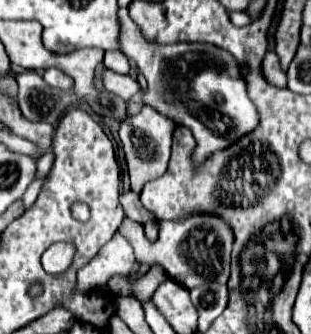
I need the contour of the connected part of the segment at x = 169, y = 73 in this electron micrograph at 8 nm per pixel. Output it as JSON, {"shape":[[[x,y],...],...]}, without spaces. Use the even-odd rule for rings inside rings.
{"shape":[[[139,39],[131,55],[147,77],[147,89],[141,95],[143,103],[193,131],[197,139],[195,159],[205,161],[213,151],[233,145],[235,139],[257,127],[255,105],[245,93],[237,61],[227,51],[207,43],[149,45]]]}

